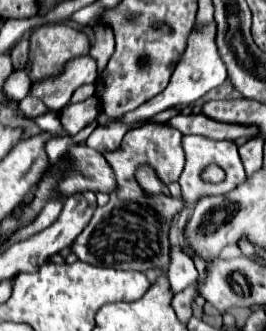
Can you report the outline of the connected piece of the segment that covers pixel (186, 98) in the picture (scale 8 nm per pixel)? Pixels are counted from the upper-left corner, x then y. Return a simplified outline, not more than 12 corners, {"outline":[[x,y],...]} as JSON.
{"outline":[[215,24],[193,30],[161,94],[105,122],[137,126],[227,80]]}

